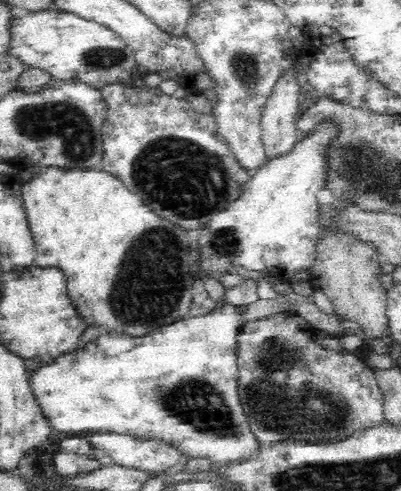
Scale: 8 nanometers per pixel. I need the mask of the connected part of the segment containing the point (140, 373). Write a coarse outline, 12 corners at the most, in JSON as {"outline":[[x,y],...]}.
{"outline":[[242,305],[41,362],[49,429],[260,445],[240,402]]}

